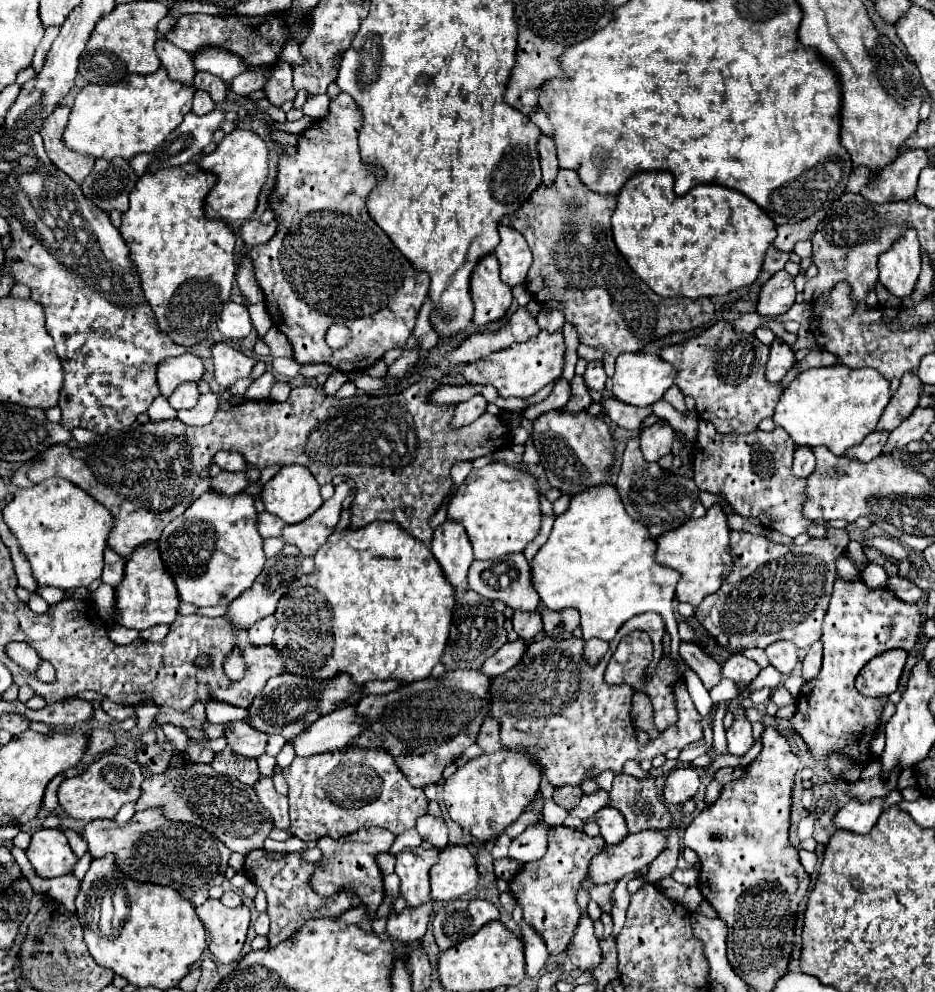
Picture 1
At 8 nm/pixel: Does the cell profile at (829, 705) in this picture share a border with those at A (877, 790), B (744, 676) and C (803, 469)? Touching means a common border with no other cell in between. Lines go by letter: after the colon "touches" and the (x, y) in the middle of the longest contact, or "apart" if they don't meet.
A: touches (859, 775)
B: apart
C: apart

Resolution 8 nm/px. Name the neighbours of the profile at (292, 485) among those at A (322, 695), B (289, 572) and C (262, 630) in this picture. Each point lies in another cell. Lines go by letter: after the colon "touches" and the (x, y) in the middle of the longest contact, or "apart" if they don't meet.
A: apart
B: apart
C: apart

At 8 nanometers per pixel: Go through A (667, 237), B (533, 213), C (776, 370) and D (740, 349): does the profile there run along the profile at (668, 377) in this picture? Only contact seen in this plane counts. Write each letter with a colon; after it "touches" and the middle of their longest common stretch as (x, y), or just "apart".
A: apart
B: touches (618, 356)
C: apart
D: touches (671, 366)

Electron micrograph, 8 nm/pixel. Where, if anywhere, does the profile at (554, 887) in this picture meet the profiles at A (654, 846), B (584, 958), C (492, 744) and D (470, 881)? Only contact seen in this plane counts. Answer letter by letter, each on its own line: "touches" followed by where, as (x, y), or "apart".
A: touches (592, 858)
B: touches (575, 930)
C: apart
D: apart

